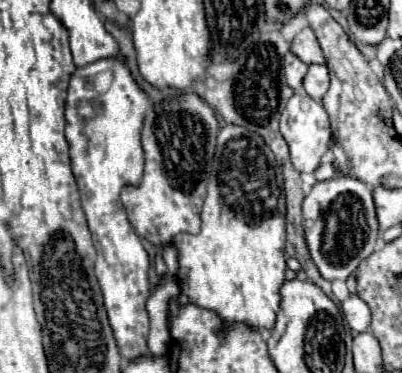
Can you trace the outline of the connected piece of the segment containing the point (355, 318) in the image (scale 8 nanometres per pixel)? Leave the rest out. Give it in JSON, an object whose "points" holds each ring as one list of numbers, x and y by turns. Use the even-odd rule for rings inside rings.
{"points":[[349,295,343,303,341,309,349,321,349,327,353,331,367,331,369,323,371,323,371,311,367,307,367,303,359,297,359,295]]}

